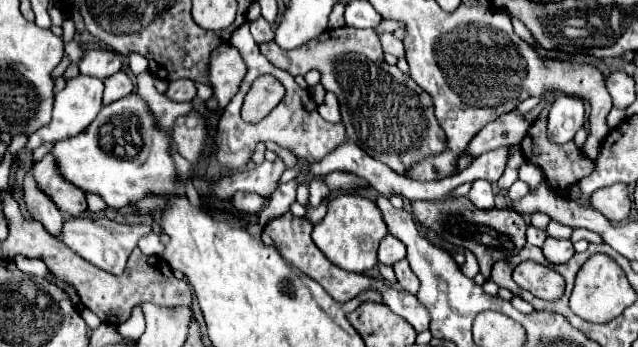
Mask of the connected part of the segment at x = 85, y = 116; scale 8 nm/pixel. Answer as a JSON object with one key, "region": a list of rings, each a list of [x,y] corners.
{"region":[[[79,74],[77,78],[67,80],[65,88],[55,94],[51,122],[45,128],[39,128],[37,132],[33,132],[29,136],[27,150],[35,150],[43,142],[59,142],[59,140],[65,140],[65,138],[71,138],[71,136],[77,136],[79,132],[83,132],[95,120],[95,116],[99,114],[101,96],[103,96],[103,82],[93,78],[93,76],[81,76]]]}

